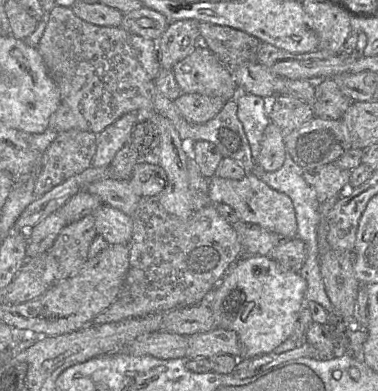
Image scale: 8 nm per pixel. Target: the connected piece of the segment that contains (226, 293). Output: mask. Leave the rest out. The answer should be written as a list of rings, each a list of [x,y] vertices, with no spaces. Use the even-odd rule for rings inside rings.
[[[246,255],[234,263],[204,302],[212,310],[216,328],[232,330],[238,335],[242,348],[241,359],[250,359],[272,353],[276,347],[292,337],[295,328],[300,324],[300,311],[306,304],[306,288],[307,283],[299,272],[284,269],[269,256]]]

